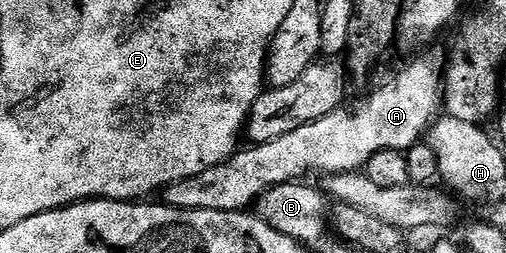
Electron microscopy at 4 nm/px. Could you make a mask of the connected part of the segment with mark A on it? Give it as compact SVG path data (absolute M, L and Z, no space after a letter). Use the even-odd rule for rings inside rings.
M427 49L418 54L421 55L418 59L411 60L409 67L403 68L390 83L383 84L358 111L332 111L327 113L327 117L319 117L319 121L311 125L303 125L275 141L267 141L267 145L249 145L246 146L246 151L245 148L238 149L227 161L199 173L196 177L187 177L187 181L172 183L163 191L165 206L184 211L245 211L252 208L273 187L304 180L308 171L318 171L318 176L321 177L338 175L344 171L361 171L366 161L375 157L375 153L408 151L416 143L422 142L423 136L443 111L443 80L447 55L446 52L433 50Z

